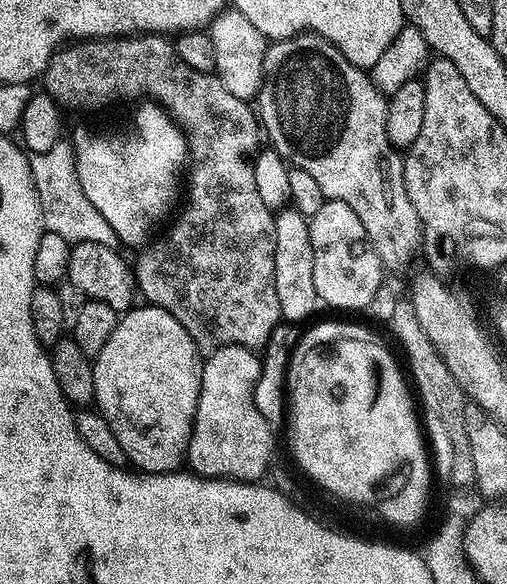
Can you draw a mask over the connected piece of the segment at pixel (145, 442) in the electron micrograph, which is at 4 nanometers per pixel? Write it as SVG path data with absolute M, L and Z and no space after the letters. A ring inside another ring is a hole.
M133 306L117 318L116 328L110 333L106 345L102 345L100 352L92 359L92 376L94 377L94 393L92 397L95 410L99 411L100 416L106 421L110 433L114 433L114 437L118 437L118 445L122 445L127 462L141 472L150 475L161 475L167 471L179 471L185 466L188 454L188 442L192 436L192 423L196 420L196 406L198 405L198 397L200 396L204 365L201 348L196 346L196 342L192 340L190 333L186 333L186 329L182 329L182 325L173 315L166 313L166 309L162 309L161 307L143 306Z

